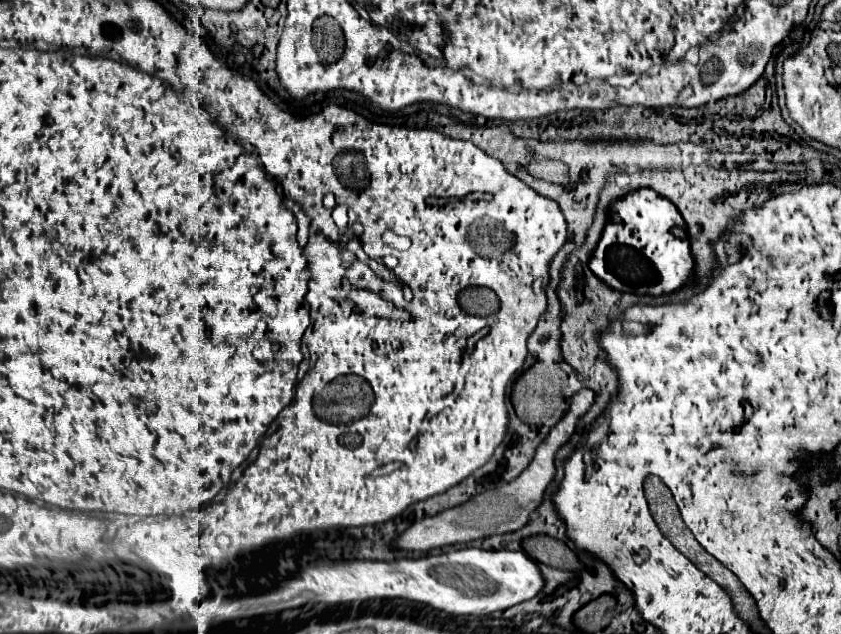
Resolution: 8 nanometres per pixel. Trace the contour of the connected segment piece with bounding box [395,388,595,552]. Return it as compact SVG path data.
M585 388L573 396L571 412L567 412L563 416L563 420L555 428L551 428L549 436L537 448L537 454L531 462L531 468L527 472L523 472L515 482L499 486L497 490L491 490L491 492L483 492L483 494L475 496L473 500L469 500L465 506L457 506L453 510L443 510L437 516L429 516L429 518L415 522L413 528L407 528L397 538L395 548L427 552L433 548L451 546L451 544L465 544L465 542L473 542L473 540L479 540L479 538L485 538L491 534L507 534L507 532L515 532L519 528L523 528L531 520L531 514L541 506L545 490L549 488L549 484L555 478L555 454L557 454L557 450L573 436L579 418L593 406L593 402L595 400L589 398Z

